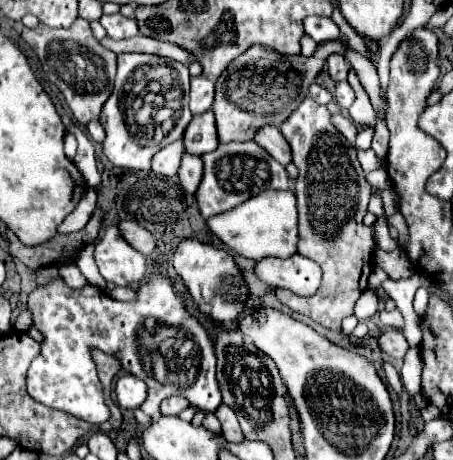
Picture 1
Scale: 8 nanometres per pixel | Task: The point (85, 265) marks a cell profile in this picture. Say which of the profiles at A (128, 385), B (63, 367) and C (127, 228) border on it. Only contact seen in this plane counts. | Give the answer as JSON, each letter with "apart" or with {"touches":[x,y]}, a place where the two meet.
{"A":"apart","B":{"touches":[97,286]},"C":"apart"}

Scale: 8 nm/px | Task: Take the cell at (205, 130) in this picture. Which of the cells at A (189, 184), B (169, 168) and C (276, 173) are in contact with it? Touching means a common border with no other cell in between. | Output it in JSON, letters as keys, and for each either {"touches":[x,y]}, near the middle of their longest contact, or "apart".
{"A":{"touches":[192,154]},"B":{"touches":[183,145]},"C":{"touches":[211,150]}}

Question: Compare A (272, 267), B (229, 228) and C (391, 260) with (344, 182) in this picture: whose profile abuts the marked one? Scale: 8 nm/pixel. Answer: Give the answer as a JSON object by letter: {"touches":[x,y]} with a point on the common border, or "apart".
{"A":{"touches":[320,280]},"B":{"touches":[297,218]},"C":{"touches":[372,254]}}

